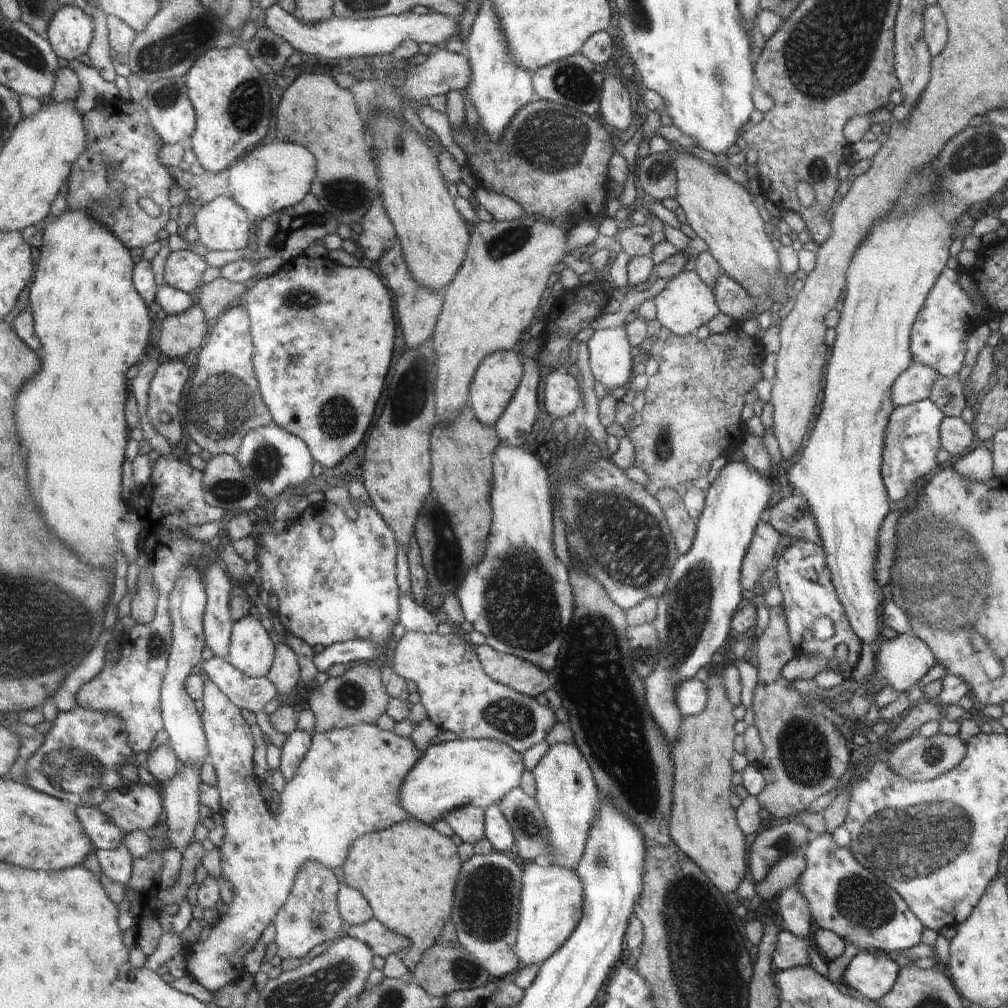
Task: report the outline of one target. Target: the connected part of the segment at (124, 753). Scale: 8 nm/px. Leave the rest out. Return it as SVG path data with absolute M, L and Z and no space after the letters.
M78 705L72 711L62 711L54 720L53 727L46 734L45 743L29 760L27 766L28 785L48 793L65 803L76 807L101 807L116 788L124 786L124 777L120 776L120 764L132 756L132 744L129 742L125 722L112 713L90 710Z

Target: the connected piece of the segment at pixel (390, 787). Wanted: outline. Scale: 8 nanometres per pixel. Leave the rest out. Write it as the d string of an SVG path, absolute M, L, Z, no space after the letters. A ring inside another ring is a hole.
M206 674L202 678L201 700L204 713L201 719L209 747L206 761L212 764L217 774L217 810L222 815L225 828L219 846L221 874L230 881L233 897L228 911L220 916L208 939L183 948L181 952L186 956L187 974L213 993L226 990L230 983L242 982L242 978L246 978L246 954L256 946L264 929L273 922L276 913L290 896L296 873L307 860L313 860L329 869L341 867L357 838L412 819L409 811L402 806L399 792L410 769L423 754L410 737L404 738L394 731L382 730L376 724L358 723L323 733L314 732L312 744L298 767L296 776L284 785L280 793L282 805L276 807L265 789L264 780L258 777L258 762L254 762L258 746L254 746L254 726L250 726L246 710L236 706L213 679Z

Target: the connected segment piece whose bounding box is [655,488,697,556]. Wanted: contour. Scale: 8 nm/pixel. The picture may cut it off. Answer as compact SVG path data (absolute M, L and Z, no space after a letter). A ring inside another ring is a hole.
M660 489L655 497L661 502L661 509L668 519L669 529L673 533L673 539L677 545L680 556L690 550L695 537L697 523L686 510L683 497L676 489Z

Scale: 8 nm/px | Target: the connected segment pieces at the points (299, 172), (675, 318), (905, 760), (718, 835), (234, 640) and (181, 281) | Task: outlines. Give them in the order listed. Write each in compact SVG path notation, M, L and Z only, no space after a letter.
M274 140L256 146L250 154L246 154L244 158L237 158L236 162L229 166L227 189L231 192L233 201L246 214L251 214L259 220L298 204L306 196L306 192L310 192L314 172L314 156L304 146Z
M692 267L677 274L653 300L656 305L656 318L662 327L681 337L695 333L700 326L708 324L721 312L713 290Z
M940 732L931 737L912 735L900 741L890 752L890 766L902 778L919 782L931 781L956 768L964 760L966 753L966 744L957 735L943 735Z
M709 668L707 680L708 700L704 710L696 716L684 716L684 734L682 742L672 748L674 754L674 826L669 826L669 833L674 834L674 842L698 862L710 882L724 894L736 893L740 880L746 874L746 838L740 824L736 822L737 812L730 806L730 778L732 778L732 756L734 756L734 708L728 700L724 688L723 675Z
M251 611L233 624L227 656L234 668L251 677L265 677L274 660L274 642L258 617Z
M177 250L168 255L163 275L166 284L195 295L196 288L202 284L202 274L206 268L208 264L203 256L193 250Z

